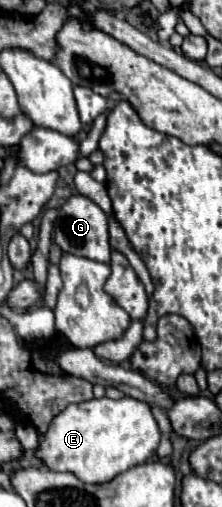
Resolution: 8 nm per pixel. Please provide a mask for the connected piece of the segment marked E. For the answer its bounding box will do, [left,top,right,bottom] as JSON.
[38,396,160,484]

